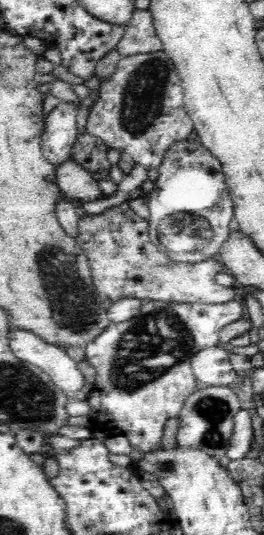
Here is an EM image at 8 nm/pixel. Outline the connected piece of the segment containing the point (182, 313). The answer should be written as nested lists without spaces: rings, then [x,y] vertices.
[[[240,297],[228,303],[207,305],[205,303],[165,303],[142,300],[143,308],[137,316],[118,323],[111,323],[99,336],[93,338],[85,347],[86,358],[95,367],[95,387],[88,402],[92,410],[113,416],[113,428],[119,430],[128,440],[134,454],[155,452],[163,448],[163,426],[170,418],[175,418],[183,409],[183,402],[198,389],[192,371],[193,355],[203,349],[220,344],[220,330],[227,323],[235,322],[247,314],[245,303]]]

